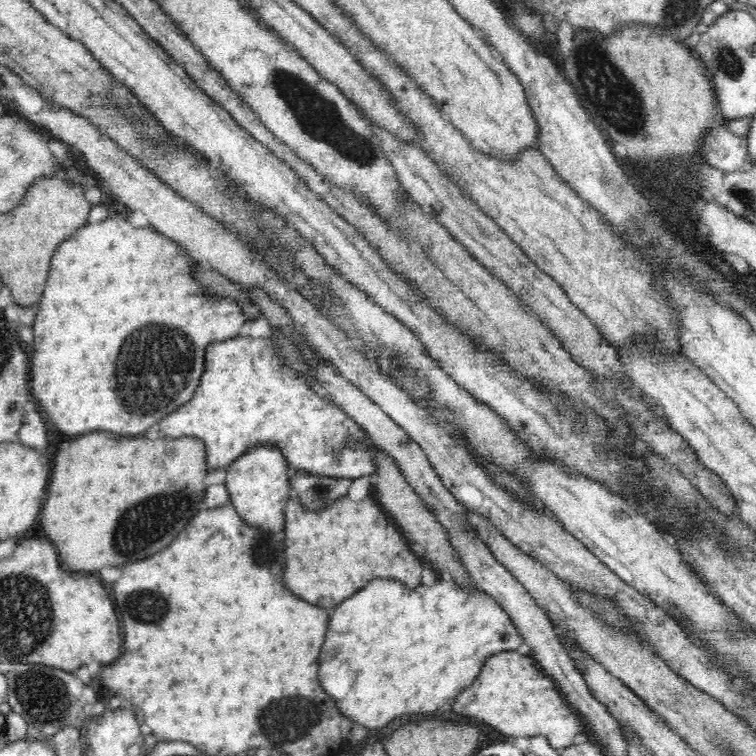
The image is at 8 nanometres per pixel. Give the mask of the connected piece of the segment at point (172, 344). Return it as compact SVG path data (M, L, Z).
M111 213L108 218L97 223L88 222L76 230L68 240L64 240L54 256L42 300L36 307L35 326L32 327L35 335L34 355L30 361L32 367L32 399L37 408L46 412L48 420L60 428L64 434L78 434L78 432L94 432L94 430L110 430L116 434L140 434L148 431L150 426L156 426L159 421L174 412L178 406L192 400L194 392L199 390L206 366L208 346L214 342L238 337L240 328L246 324L248 315L242 310L238 299L230 295L210 293L206 285L196 275L197 260L188 254L188 250L180 243L160 234L150 227L132 226L124 213Z

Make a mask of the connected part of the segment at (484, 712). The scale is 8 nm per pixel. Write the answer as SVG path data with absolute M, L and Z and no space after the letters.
M503 651L494 654L486 660L483 668L480 678L476 678L476 682L472 686L468 686L468 690L464 690L456 698L456 704L452 705L456 714L482 723L486 722L488 726L513 740L519 737L540 735L548 737L550 745L559 750L578 744L580 734L586 734L586 730L588 731L586 721L580 717L580 713L576 709L572 709L572 705L558 689L556 681L542 670L542 666L529 652Z

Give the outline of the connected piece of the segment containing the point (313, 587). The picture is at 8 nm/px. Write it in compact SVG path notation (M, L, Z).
M293 495L284 510L288 546L288 586L306 602L334 608L373 578L395 578L409 588L421 584L424 560L410 546L396 519L373 495L354 501L344 495L314 510Z

